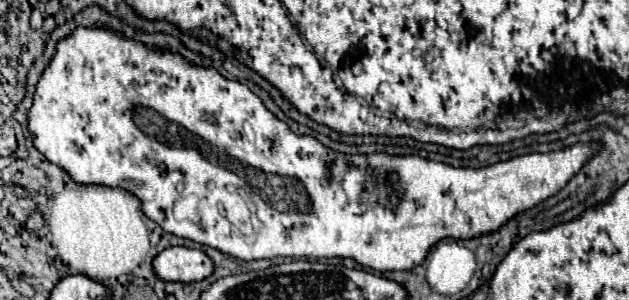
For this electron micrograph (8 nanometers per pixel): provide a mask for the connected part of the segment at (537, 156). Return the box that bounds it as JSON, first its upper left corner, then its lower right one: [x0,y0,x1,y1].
[26,26,602,272]

